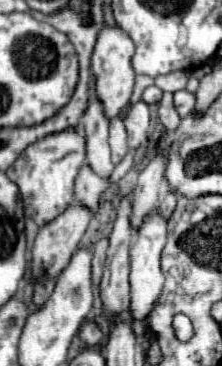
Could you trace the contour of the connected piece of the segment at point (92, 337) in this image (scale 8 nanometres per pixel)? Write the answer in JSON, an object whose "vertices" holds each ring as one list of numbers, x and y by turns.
{"vertices":[[84,322,80,328,80,338,88,346,98,346,102,342,102,330,94,322]]}

